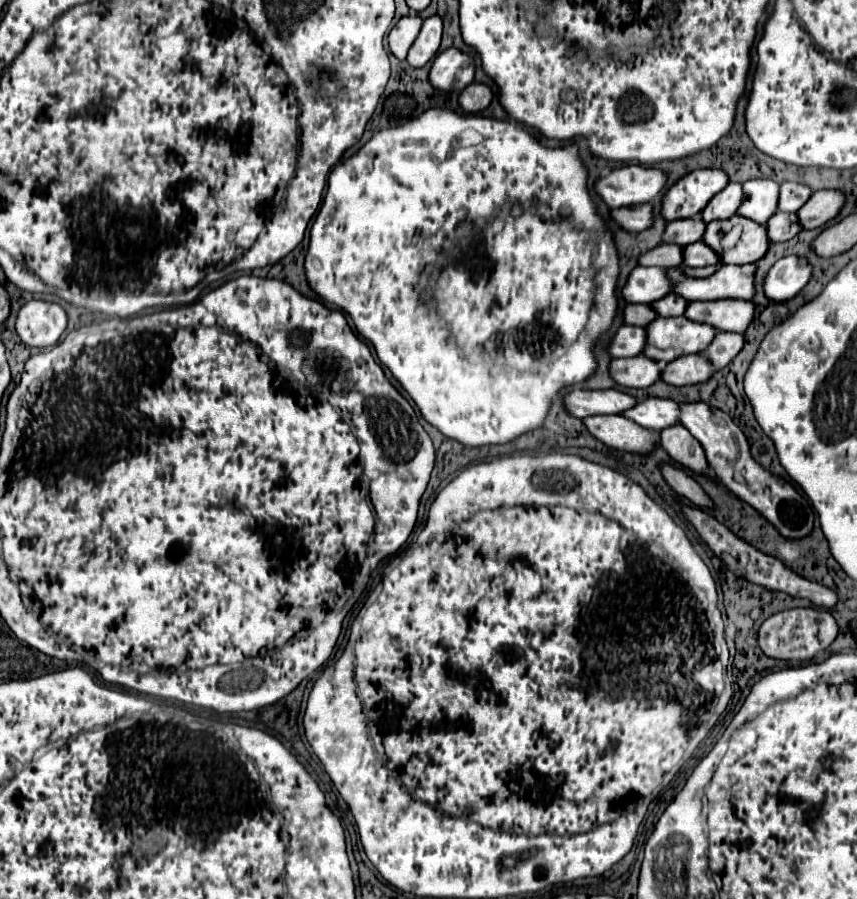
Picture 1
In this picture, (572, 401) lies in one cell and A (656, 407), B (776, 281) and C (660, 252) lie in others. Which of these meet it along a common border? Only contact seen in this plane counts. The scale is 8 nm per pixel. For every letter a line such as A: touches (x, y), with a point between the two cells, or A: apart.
A: touches (628, 408)
B: apart
C: apart

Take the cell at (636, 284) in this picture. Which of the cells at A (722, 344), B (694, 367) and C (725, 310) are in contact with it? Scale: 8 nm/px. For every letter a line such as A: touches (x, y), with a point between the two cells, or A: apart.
A: apart
B: apart
C: apart

